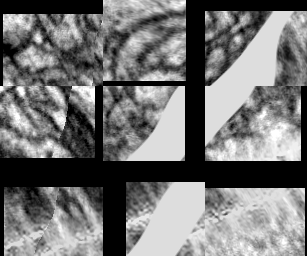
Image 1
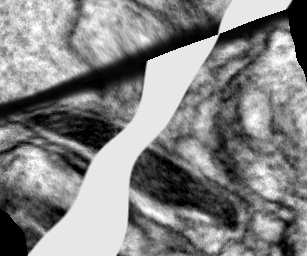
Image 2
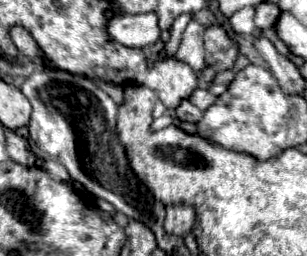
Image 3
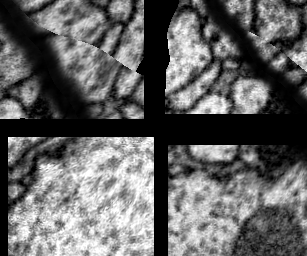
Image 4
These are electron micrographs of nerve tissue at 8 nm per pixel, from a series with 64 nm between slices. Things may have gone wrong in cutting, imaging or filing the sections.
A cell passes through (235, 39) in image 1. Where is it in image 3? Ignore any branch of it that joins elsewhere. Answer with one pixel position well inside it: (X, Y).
(241, 23)

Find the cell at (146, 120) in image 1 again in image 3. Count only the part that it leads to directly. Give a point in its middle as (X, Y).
(187, 112)

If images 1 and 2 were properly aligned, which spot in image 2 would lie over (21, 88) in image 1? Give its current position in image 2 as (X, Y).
(215, 248)

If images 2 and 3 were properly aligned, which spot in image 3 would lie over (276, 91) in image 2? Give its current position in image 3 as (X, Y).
(138, 11)

